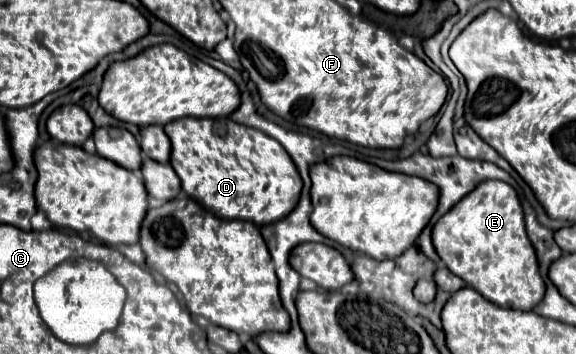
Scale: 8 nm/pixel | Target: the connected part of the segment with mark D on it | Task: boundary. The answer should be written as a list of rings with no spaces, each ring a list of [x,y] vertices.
[[[181,117],[167,123],[163,129],[171,141],[171,167],[181,179],[183,191],[215,217],[245,219],[253,221],[255,225],[265,225],[279,221],[295,207],[303,181],[291,157],[285,153],[285,149],[281,149],[281,145],[277,145],[277,141],[273,141],[273,137],[265,137],[265,133],[261,133],[259,129],[239,125],[229,117]]]

